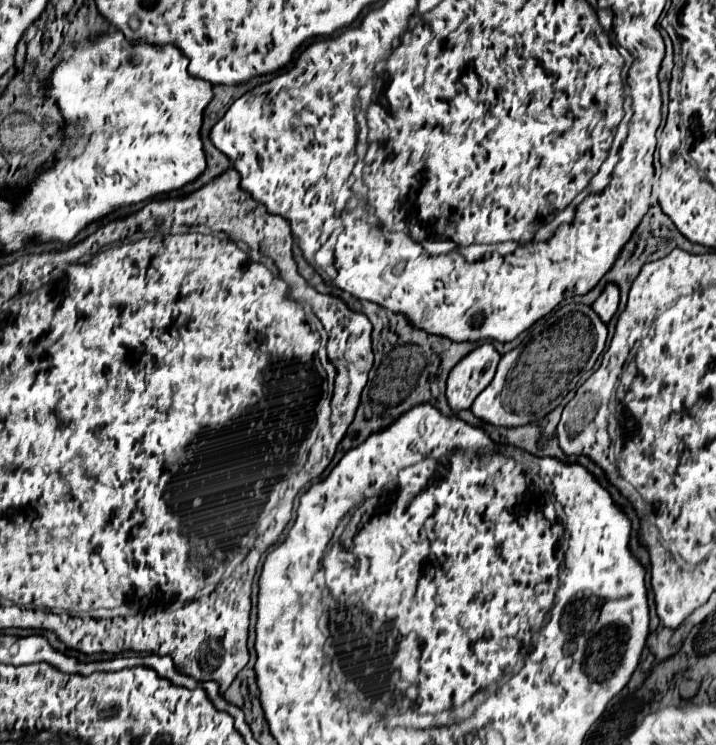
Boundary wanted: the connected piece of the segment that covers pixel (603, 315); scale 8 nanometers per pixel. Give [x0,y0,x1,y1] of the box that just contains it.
[592,285,618,323]

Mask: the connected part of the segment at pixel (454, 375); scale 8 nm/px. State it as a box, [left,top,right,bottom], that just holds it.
[446,345,500,411]

